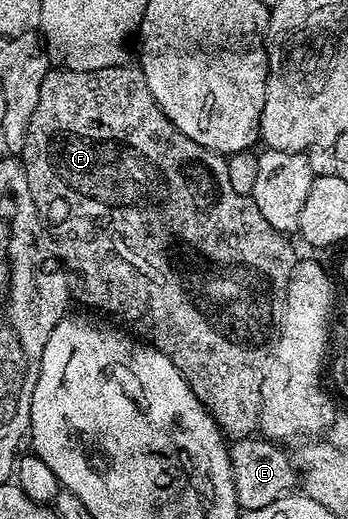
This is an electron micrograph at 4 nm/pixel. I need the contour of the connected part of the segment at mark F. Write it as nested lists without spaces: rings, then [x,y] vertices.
[[[121,65],[111,67],[110,69],[98,69],[97,71],[66,71],[63,69],[49,69],[46,77],[42,81],[42,89],[38,89],[38,106],[34,109],[34,117],[30,117],[30,125],[26,129],[26,137],[24,138],[24,147],[18,152],[18,158],[24,164],[24,172],[28,178],[30,185],[30,193],[34,197],[36,207],[40,214],[43,215],[45,223],[48,224],[53,239],[57,244],[68,246],[70,254],[76,258],[76,267],[85,275],[84,283],[88,286],[88,291],[92,294],[92,303],[100,311],[109,311],[116,320],[125,328],[131,329],[143,342],[157,347],[166,357],[170,357],[170,361],[184,375],[184,380],[190,385],[190,389],[198,397],[198,401],[203,405],[210,414],[212,419],[220,426],[225,436],[231,437],[233,440],[244,439],[251,436],[260,425],[260,402],[262,401],[262,377],[264,376],[264,366],[268,364],[268,356],[270,354],[270,344],[273,342],[274,336],[280,325],[280,318],[284,312],[284,302],[286,301],[286,293],[288,292],[288,281],[292,276],[292,269],[298,262],[298,254],[292,248],[292,239],[287,235],[283,235],[278,229],[274,229],[274,225],[269,225],[266,217],[262,217],[262,213],[258,213],[258,205],[254,205],[252,198],[246,195],[234,193],[230,181],[226,174],[226,158],[217,151],[206,149],[202,145],[198,145],[198,141],[190,141],[190,137],[186,137],[186,133],[182,133],[170,121],[170,117],[166,117],[166,113],[162,113],[162,109],[158,105],[158,101],[154,101],[154,93],[150,93],[150,85],[146,85],[146,77],[140,72],[139,66]]]

